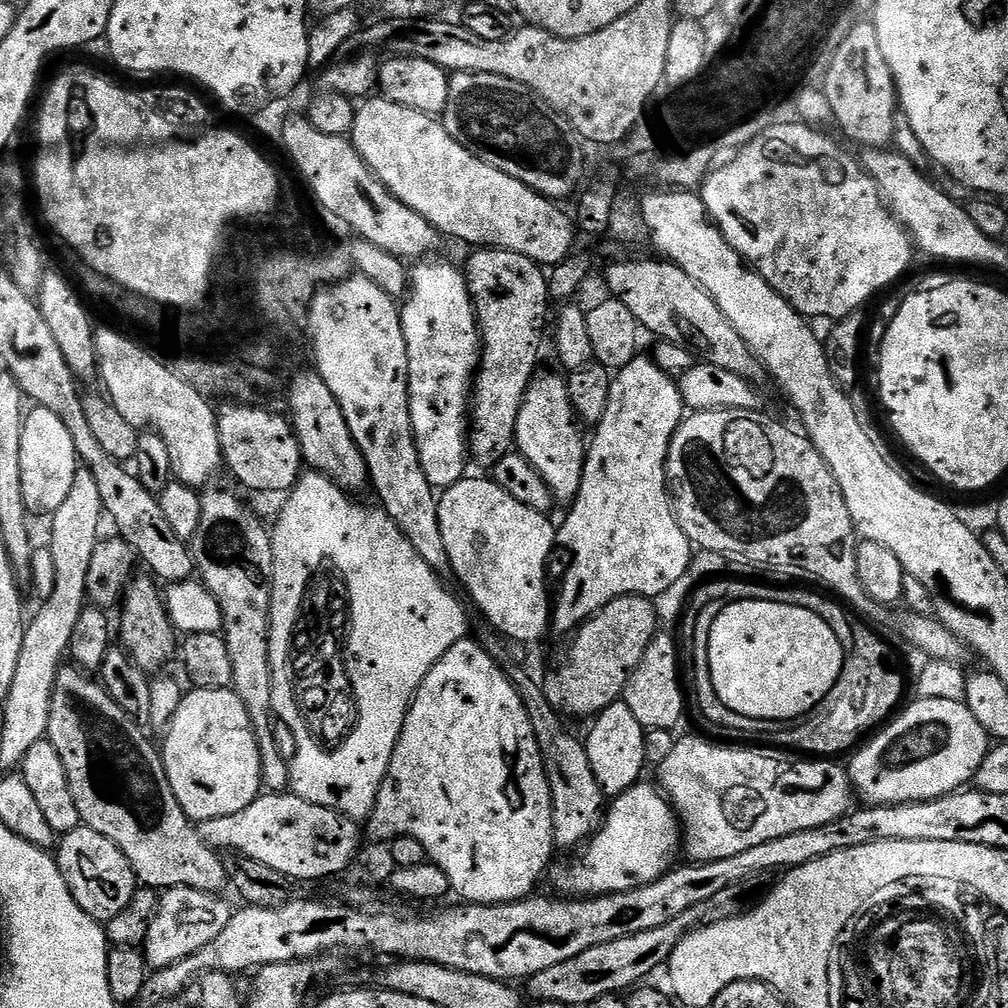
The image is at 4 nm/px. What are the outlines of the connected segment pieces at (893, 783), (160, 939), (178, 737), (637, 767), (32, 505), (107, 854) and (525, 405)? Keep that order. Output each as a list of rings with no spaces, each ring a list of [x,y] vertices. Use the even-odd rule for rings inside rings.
[[[916,698],[913,700],[913,704],[908,709],[905,707],[899,715],[889,719],[875,733],[878,742],[874,742],[874,746],[865,743],[863,746],[857,747],[854,752],[856,757],[849,764],[846,764],[848,779],[852,781],[853,789],[859,795],[861,792],[868,799],[865,801],[871,802],[873,805],[915,804],[917,800],[936,800],[940,796],[948,796],[951,792],[963,789],[975,781],[976,772],[990,751],[988,732],[982,730],[978,718],[974,718],[974,714],[970,714],[967,704],[950,702],[942,698],[934,698],[933,700]],[[932,720],[948,724],[948,730],[944,730],[944,732],[948,732],[946,734],[948,736],[946,738],[946,750],[940,752],[938,758],[932,758],[932,762],[928,762],[928,764],[910,766],[902,772],[886,772],[880,764],[880,756],[882,756],[884,748],[892,742],[892,738],[896,738],[896,734],[900,734],[900,732],[906,732],[918,724],[932,722]],[[872,774],[880,776],[880,782],[870,782]]]
[[[169,888],[160,896],[156,917],[142,945],[144,959],[152,970],[169,968],[187,956],[200,952],[202,946],[214,942],[230,922],[234,908],[223,900],[223,895],[199,892],[193,888]]]
[[[193,687],[185,691],[163,736],[164,778],[189,820],[199,822],[238,814],[261,795],[256,735],[242,700],[232,688]]]
[[[622,702],[611,704],[591,721],[592,729],[586,735],[586,747],[590,766],[594,770],[594,778],[598,782],[605,797],[615,798],[624,793],[627,788],[633,788],[641,779],[646,769],[644,759],[644,735],[646,729],[630,714],[630,706]]]
[[[33,407],[22,426],[22,498],[29,513],[56,512],[70,493],[77,467],[74,438],[70,438],[66,422],[51,410]]]
[[[81,826],[73,832],[63,833],[58,840],[59,848],[60,853],[55,853],[54,859],[60,865],[60,872],[66,878],[72,897],[86,914],[107,922],[126,910],[137,890],[138,881],[126,854],[122,854],[110,838],[98,834],[98,830]]]
[[[537,375],[529,384],[518,410],[514,444],[520,455],[525,456],[532,469],[543,478],[557,501],[575,500],[582,483],[586,436],[584,440],[579,427],[581,425],[572,408],[565,377]]]

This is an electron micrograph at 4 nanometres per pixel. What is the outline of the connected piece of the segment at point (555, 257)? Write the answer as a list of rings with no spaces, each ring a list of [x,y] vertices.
[[[377,98],[369,99],[369,104],[361,103],[356,109],[356,121],[350,133],[356,153],[364,159],[369,170],[393,192],[404,205],[414,210],[426,222],[430,222],[437,233],[465,240],[472,246],[505,248],[536,261],[541,266],[560,264],[574,251],[572,239],[578,236],[573,217],[563,212],[559,203],[547,196],[539,196],[532,188],[527,188],[518,178],[486,166],[476,156],[470,154],[447,132],[437,117],[428,116],[406,106]]]

